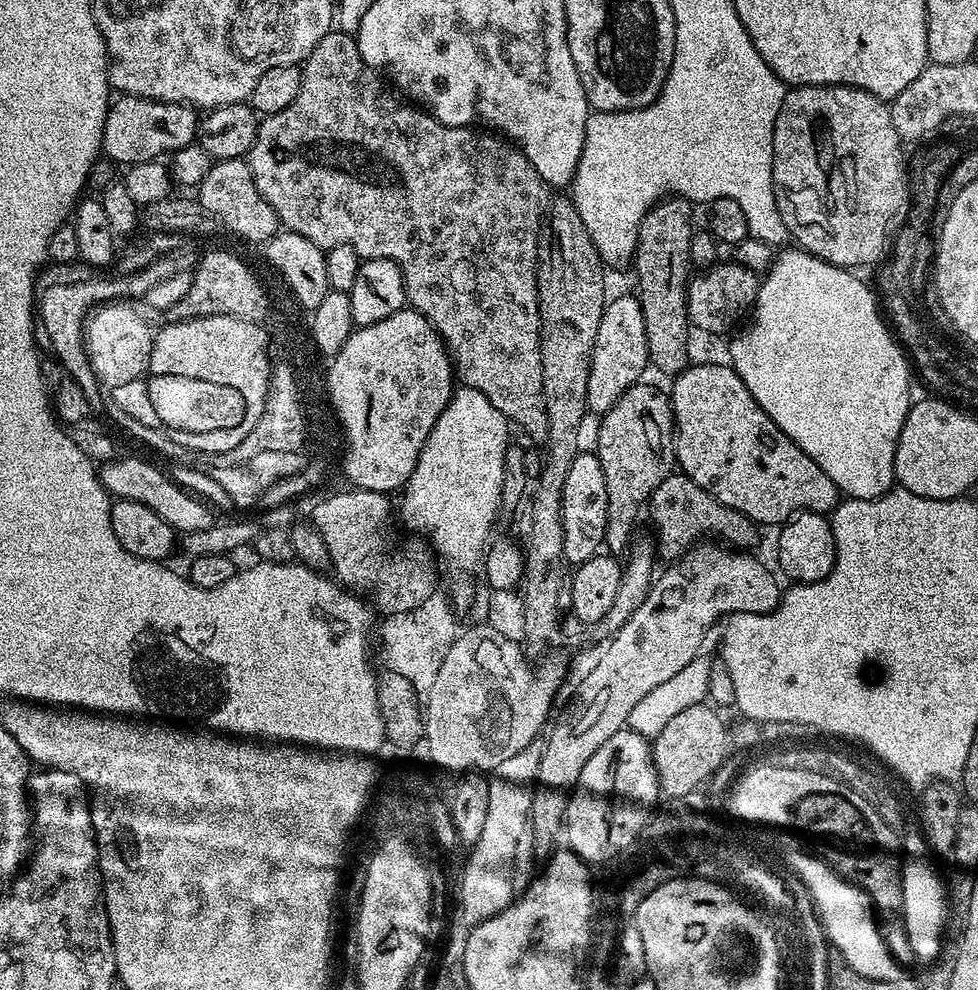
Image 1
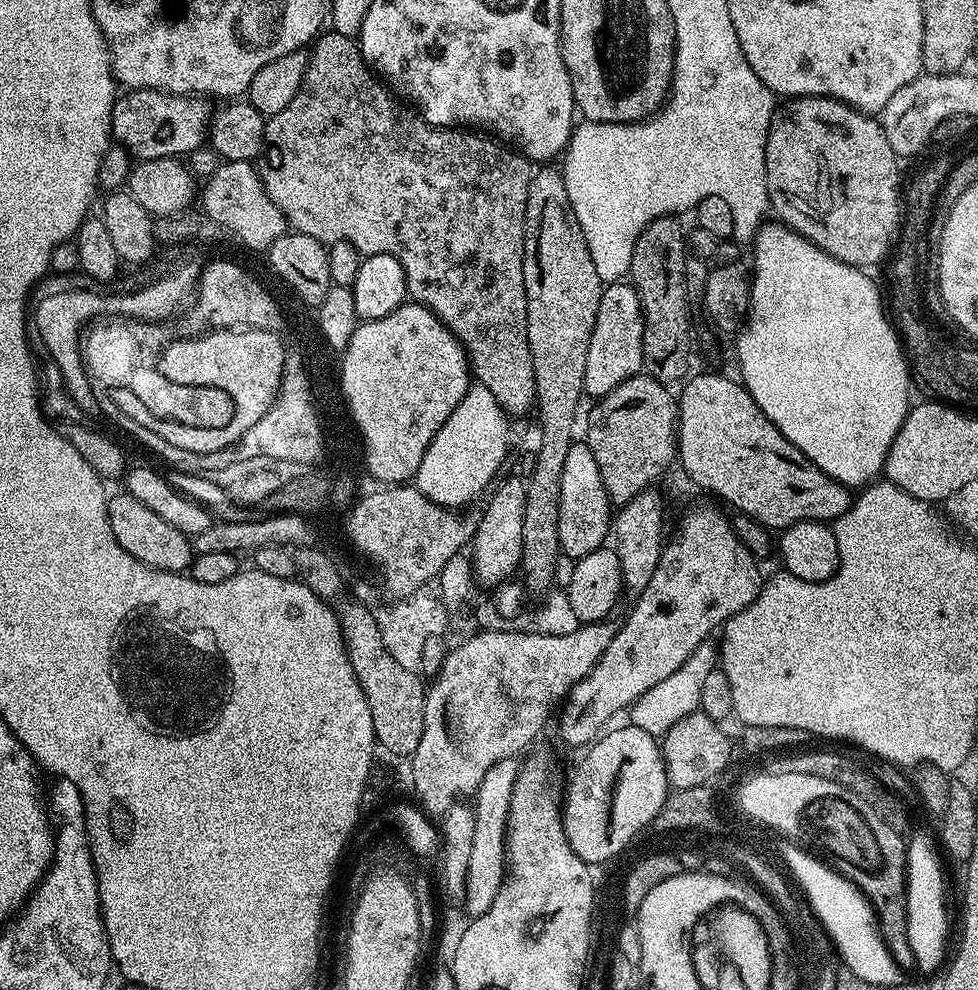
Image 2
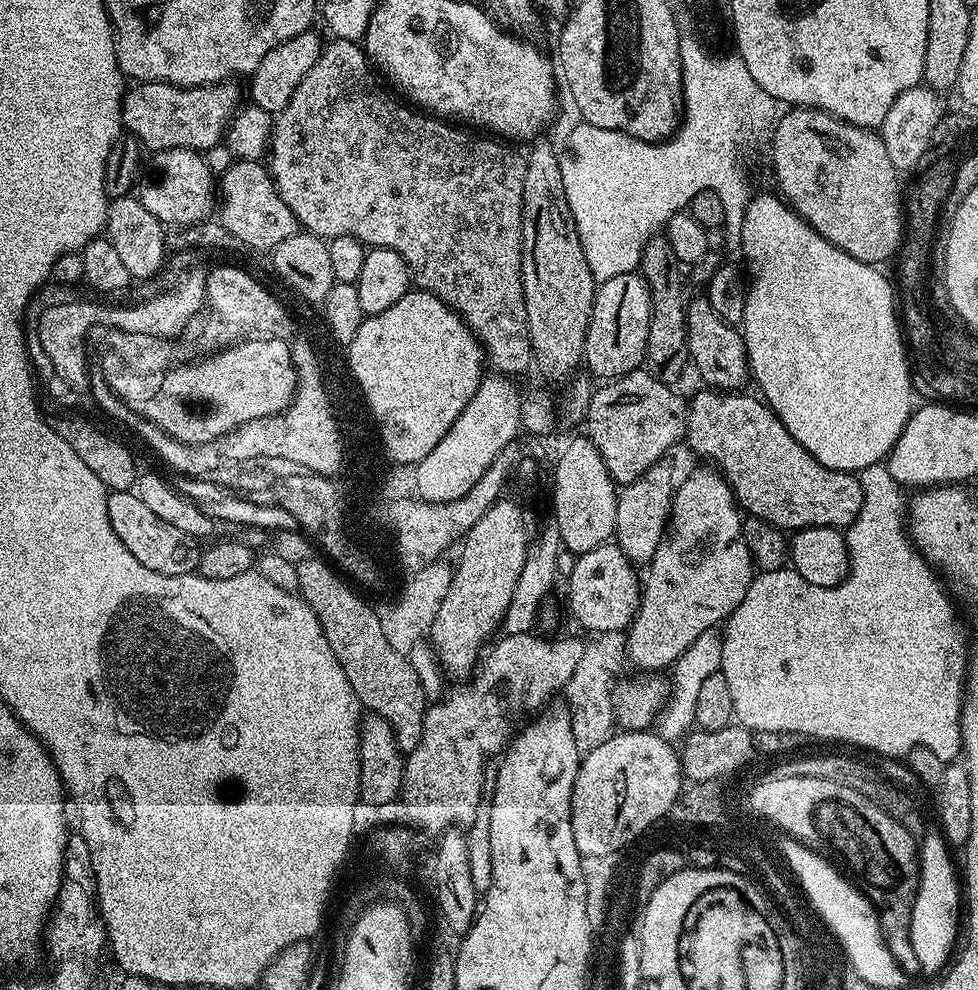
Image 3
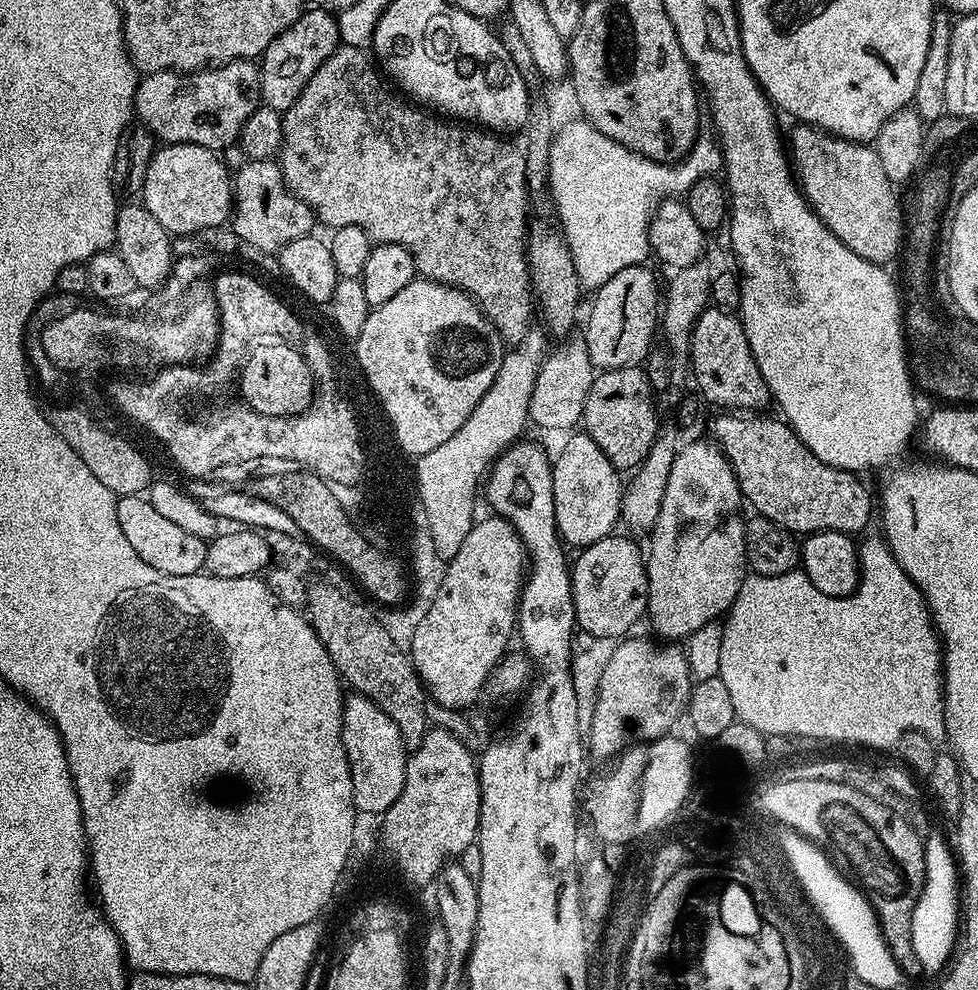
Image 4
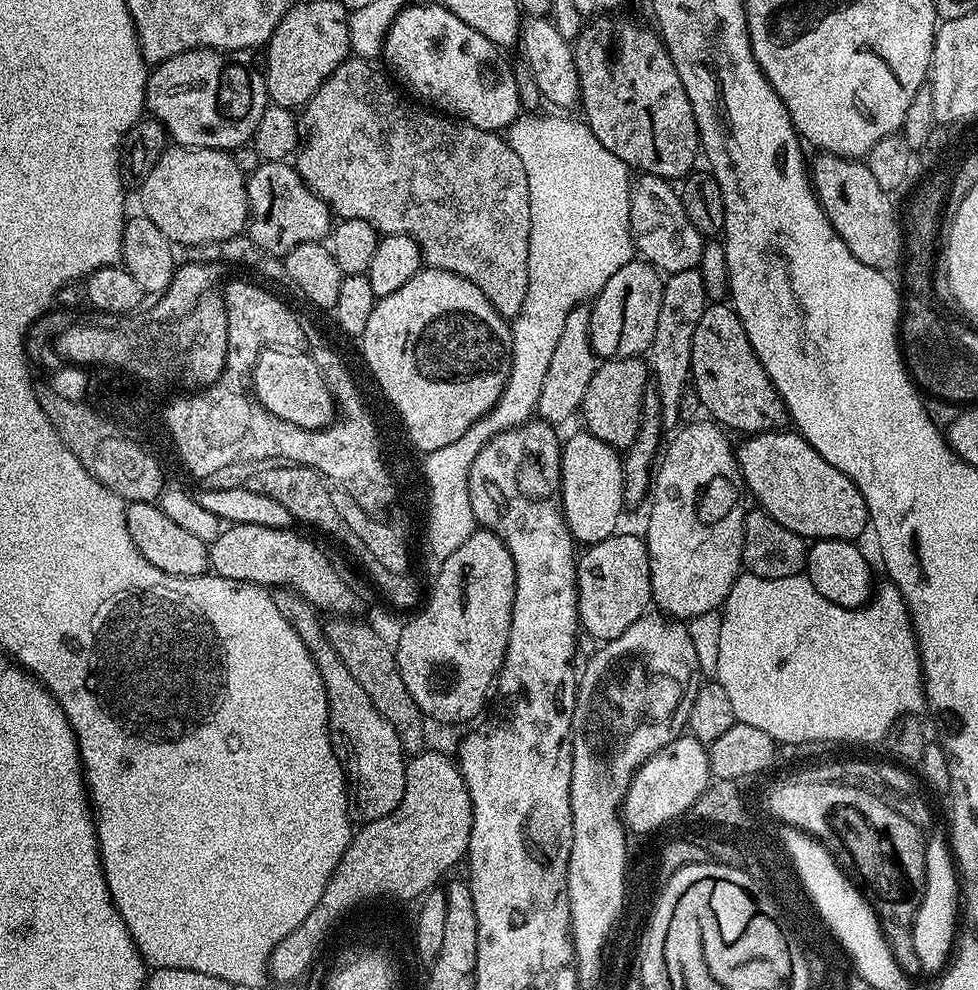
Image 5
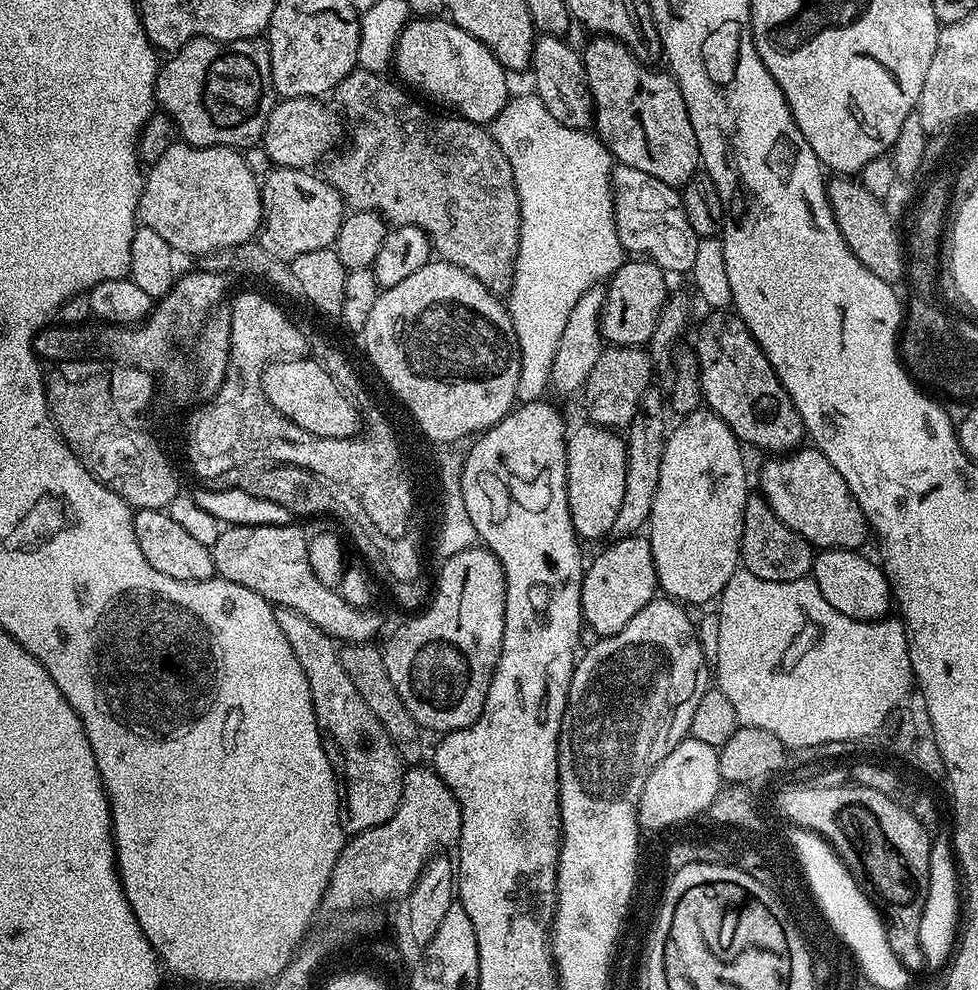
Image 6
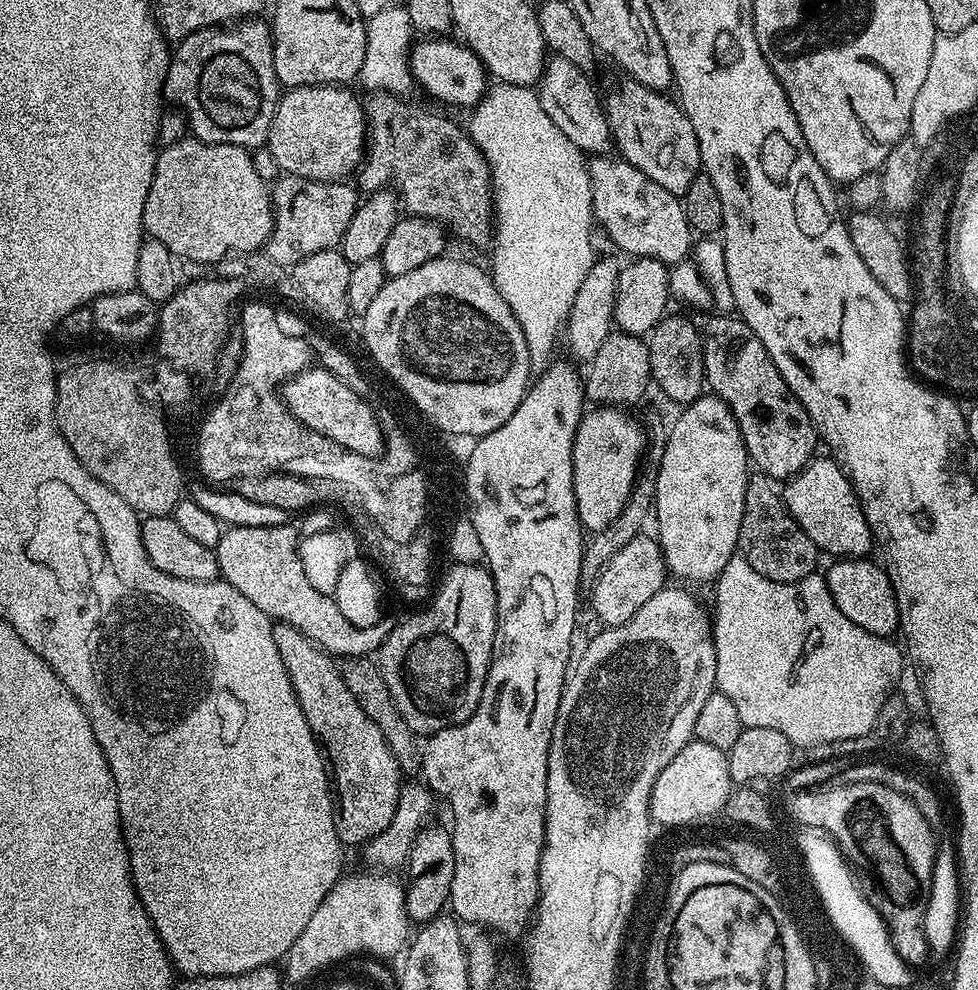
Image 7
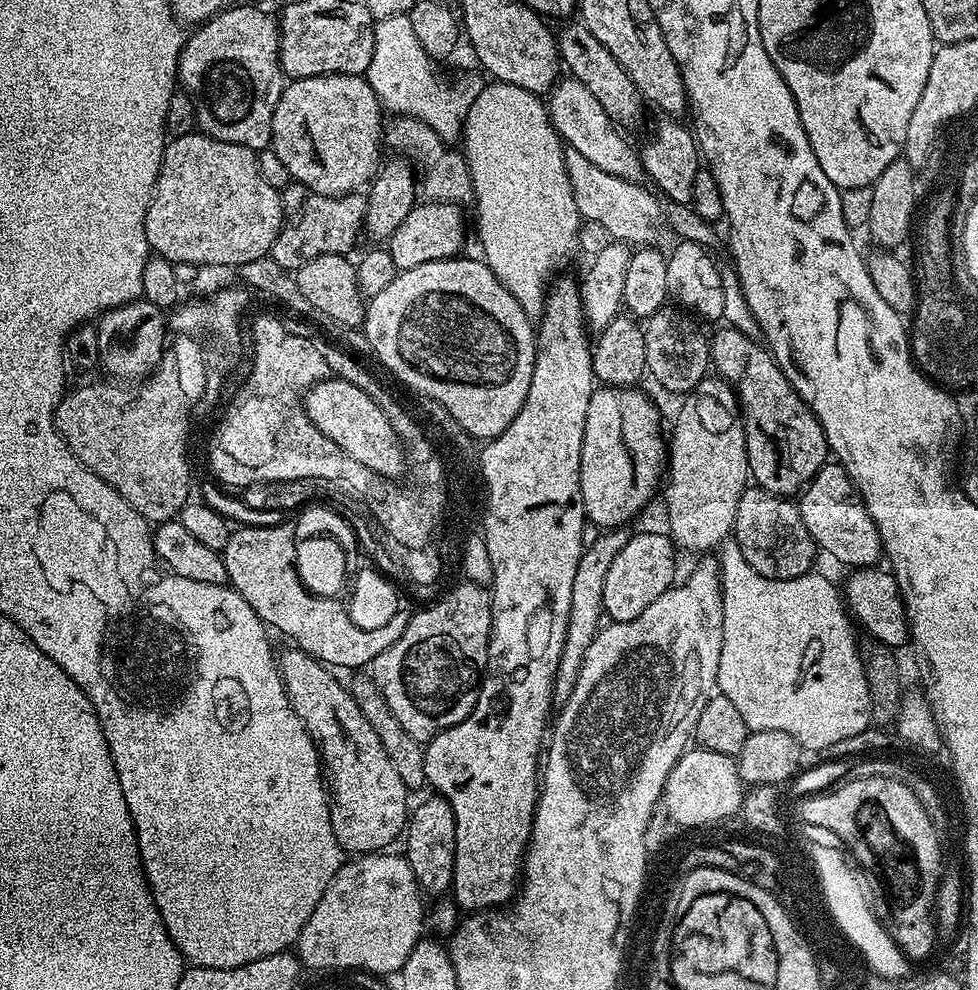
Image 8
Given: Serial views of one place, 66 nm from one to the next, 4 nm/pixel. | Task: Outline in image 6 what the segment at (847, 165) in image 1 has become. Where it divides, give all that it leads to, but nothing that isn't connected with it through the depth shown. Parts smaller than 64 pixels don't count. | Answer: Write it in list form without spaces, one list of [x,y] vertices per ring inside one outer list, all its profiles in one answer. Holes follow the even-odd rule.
[[[840,174],[827,181],[828,201],[834,214],[834,222],[846,242],[846,246],[878,278],[895,285],[896,280],[903,281],[906,276],[906,250],[899,241],[897,224],[884,216],[882,206],[885,201],[874,198],[860,184],[859,179]],[[836,179],[836,180],[832,180]]]

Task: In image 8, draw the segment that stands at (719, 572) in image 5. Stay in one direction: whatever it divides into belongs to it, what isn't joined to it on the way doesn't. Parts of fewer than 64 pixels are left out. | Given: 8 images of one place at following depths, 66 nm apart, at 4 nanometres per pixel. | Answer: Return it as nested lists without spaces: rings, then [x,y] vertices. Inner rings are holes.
[[[709,375],[704,380],[698,382],[692,392],[687,393],[683,397],[684,405],[680,408],[680,413],[676,416],[676,425],[672,428],[672,436],[670,432],[670,443],[666,448],[666,483],[662,488],[662,500],[664,496],[664,504],[668,507],[668,528],[667,535],[672,537],[672,543],[677,549],[688,552],[696,552],[695,554],[708,554],[713,550],[719,549],[725,540],[733,535],[736,527],[736,515],[738,514],[738,498],[742,498],[744,489],[749,487],[750,475],[747,462],[747,446],[744,442],[744,419],[741,416],[740,403],[733,385],[727,379],[721,378],[719,375]]]

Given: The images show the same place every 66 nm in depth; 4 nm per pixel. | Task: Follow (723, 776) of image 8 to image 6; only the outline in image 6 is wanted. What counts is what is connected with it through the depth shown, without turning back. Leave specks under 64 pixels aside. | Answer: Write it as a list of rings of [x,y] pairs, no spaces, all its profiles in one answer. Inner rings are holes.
[[[694,739],[683,740],[654,766],[650,778],[646,778],[646,786],[642,790],[642,798],[636,813],[640,819],[641,829],[656,832],[659,828],[668,828],[671,824],[680,824],[683,820],[692,820],[696,815],[707,813],[720,793],[722,781],[718,770],[719,751],[714,746],[706,746],[706,742]]]

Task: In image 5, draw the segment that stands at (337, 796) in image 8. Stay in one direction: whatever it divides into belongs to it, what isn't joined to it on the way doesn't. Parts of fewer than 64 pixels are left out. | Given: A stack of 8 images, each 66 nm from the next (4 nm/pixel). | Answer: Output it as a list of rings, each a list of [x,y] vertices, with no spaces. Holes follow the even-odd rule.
[[[282,606],[282,618],[296,627],[296,633],[304,639],[312,655],[316,657],[321,672],[324,673],[324,684],[328,687],[328,733],[332,739],[332,749],[341,764],[348,782],[350,804],[354,809],[357,821],[377,820],[390,814],[402,802],[402,794],[406,790],[406,753],[400,744],[398,734],[382,714],[370,702],[370,694],[354,682],[354,674],[346,670],[342,658],[328,641],[324,633],[325,621],[316,620],[310,624],[295,608]]]

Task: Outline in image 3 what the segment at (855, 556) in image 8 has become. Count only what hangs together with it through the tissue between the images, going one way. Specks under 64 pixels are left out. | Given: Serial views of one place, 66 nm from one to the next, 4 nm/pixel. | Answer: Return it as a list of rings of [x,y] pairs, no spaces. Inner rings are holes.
[[[703,390],[696,397],[691,397],[688,406],[688,429],[686,435],[686,443],[701,456],[701,461],[707,462],[715,467],[716,471],[724,477],[724,481],[732,488],[732,494],[736,498],[737,505],[748,516],[757,516],[760,520],[770,522],[775,528],[781,530],[799,530],[802,528],[838,528],[847,530],[851,524],[858,518],[858,510],[862,510],[862,498],[864,491],[860,485],[859,475],[843,472],[842,470],[834,470],[830,466],[826,466],[822,462],[818,462],[818,458],[814,458],[810,453],[798,443],[790,434],[790,430],[786,430],[786,426],[780,421],[779,416],[772,413],[771,408],[764,403],[763,399],[757,398],[755,395],[743,396],[743,391],[719,391],[719,390]]]

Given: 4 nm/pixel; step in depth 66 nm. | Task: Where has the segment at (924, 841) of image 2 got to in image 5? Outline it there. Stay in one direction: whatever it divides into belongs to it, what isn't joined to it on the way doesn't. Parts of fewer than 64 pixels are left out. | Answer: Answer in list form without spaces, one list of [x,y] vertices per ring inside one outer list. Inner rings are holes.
[[[936,826],[931,829],[930,835],[925,843],[924,851],[927,882],[924,887],[922,906],[919,907],[915,926],[912,929],[914,930],[914,950],[918,953],[921,969],[925,973],[927,971],[939,973],[949,961],[958,934],[960,879],[947,831]]]

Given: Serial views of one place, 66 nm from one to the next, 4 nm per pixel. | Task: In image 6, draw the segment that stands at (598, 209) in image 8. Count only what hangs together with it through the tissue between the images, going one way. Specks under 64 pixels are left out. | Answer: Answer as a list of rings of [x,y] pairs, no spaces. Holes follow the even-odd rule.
[[[621,163],[612,169],[612,186],[616,229],[625,253],[650,260],[668,274],[691,273],[700,237],[686,218],[680,192],[666,186],[666,182],[658,182],[658,178],[650,178],[650,174],[642,174],[642,170]]]

